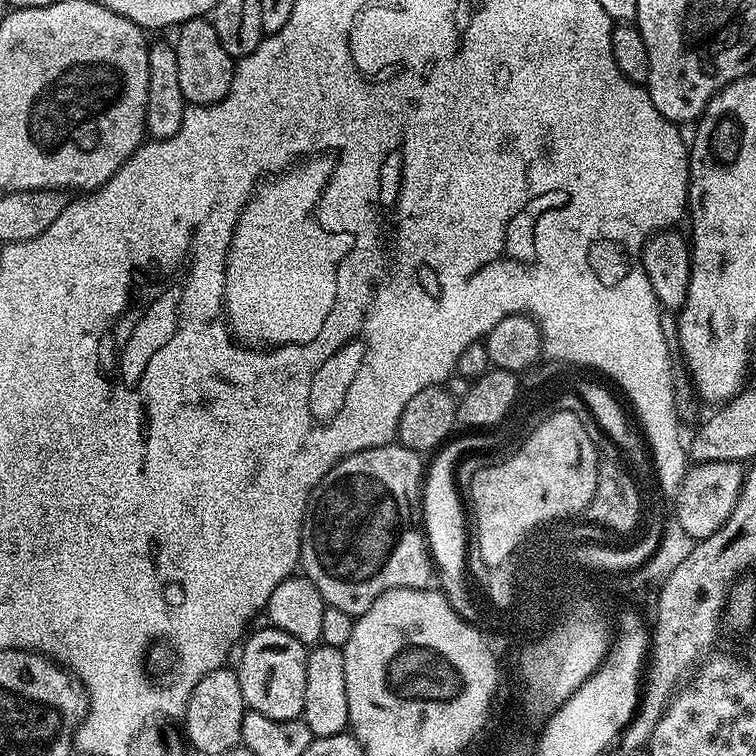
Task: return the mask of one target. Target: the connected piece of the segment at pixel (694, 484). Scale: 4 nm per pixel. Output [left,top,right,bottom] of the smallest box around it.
[674,460,746,542]

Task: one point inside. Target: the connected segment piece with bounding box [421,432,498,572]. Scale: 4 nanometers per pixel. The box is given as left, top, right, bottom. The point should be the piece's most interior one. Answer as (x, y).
(445, 519)

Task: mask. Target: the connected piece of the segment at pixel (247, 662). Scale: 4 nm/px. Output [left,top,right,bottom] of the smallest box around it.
[238,626,309,720]

